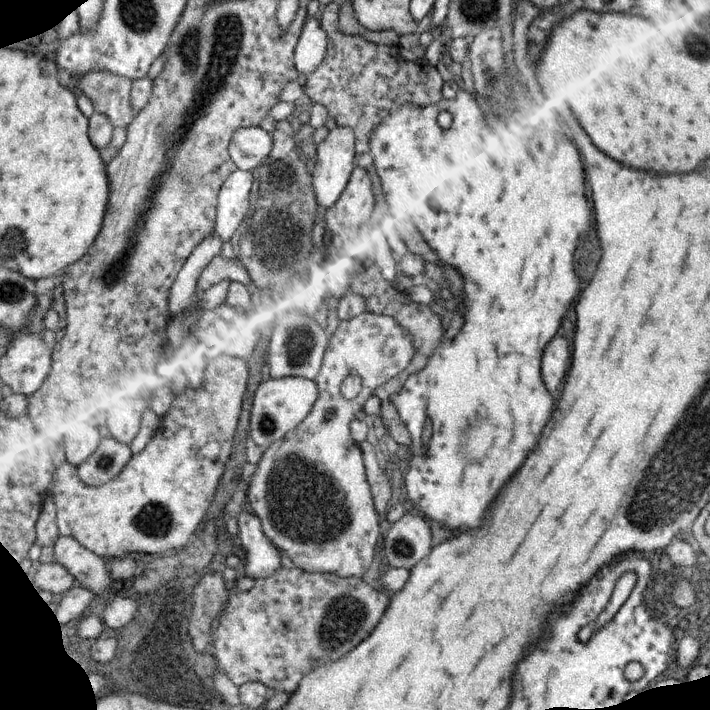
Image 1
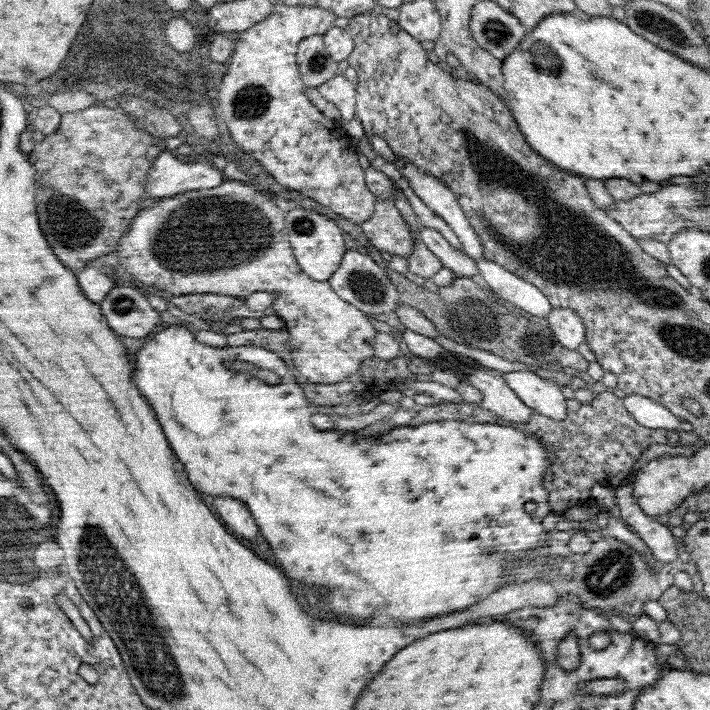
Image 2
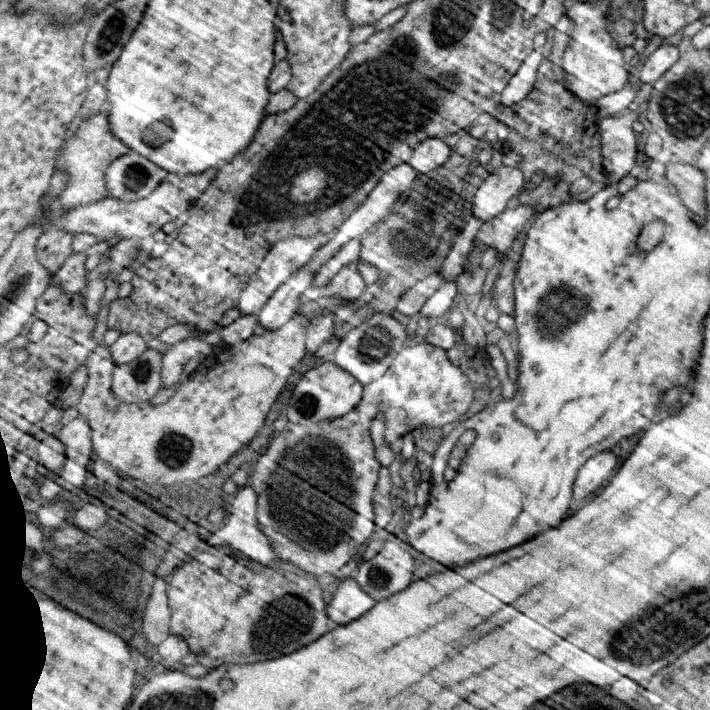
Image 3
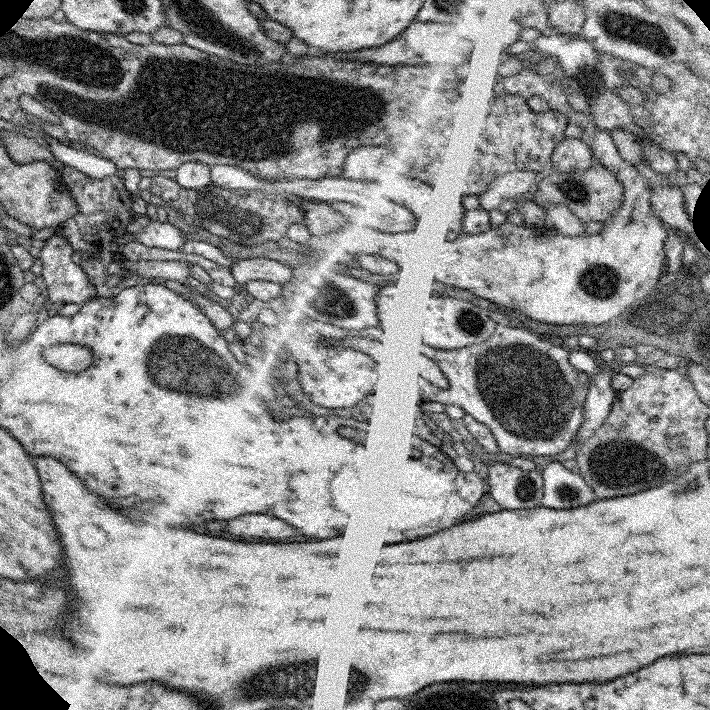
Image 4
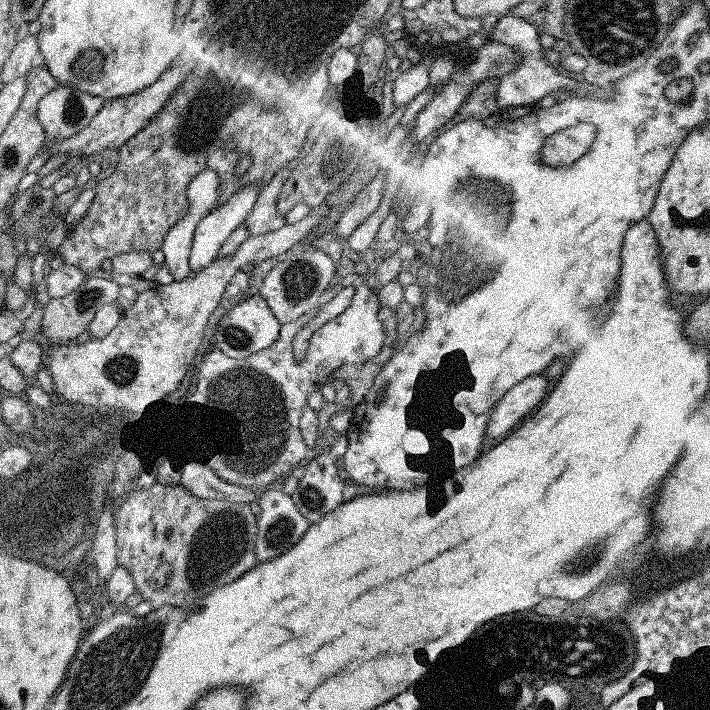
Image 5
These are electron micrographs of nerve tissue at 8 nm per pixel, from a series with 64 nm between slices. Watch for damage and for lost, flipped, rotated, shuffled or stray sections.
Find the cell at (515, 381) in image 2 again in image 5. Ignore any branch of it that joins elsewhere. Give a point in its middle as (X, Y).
(406, 88)

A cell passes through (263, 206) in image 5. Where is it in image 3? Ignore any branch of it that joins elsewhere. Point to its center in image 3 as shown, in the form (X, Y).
(349, 285)

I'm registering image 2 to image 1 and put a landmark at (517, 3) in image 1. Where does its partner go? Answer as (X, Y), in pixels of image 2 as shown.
(589, 612)

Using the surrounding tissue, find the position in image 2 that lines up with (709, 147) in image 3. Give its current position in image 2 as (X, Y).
(572, 599)

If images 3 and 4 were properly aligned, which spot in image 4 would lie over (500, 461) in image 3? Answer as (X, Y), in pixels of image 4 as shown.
(330, 465)

